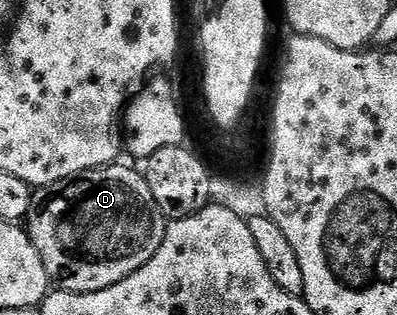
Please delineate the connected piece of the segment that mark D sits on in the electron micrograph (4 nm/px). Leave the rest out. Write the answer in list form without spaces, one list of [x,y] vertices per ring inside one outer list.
[[[113,164],[104,166],[100,170],[91,170],[80,175],[79,178],[68,178],[65,182],[55,182],[52,186],[37,189],[33,193],[32,206],[28,209],[26,219],[26,229],[29,236],[32,237],[34,248],[38,248],[38,256],[42,256],[42,264],[48,273],[48,281],[53,287],[75,294],[89,294],[98,292],[102,288],[110,288],[114,284],[126,280],[126,276],[138,272],[138,268],[142,268],[142,264],[149,262],[154,256],[154,252],[158,252],[158,248],[162,248],[162,240],[168,231],[169,219],[165,218],[163,212],[158,208],[154,195],[150,193],[150,184],[146,184],[143,173],[139,169],[131,170],[128,166],[120,165]]]

